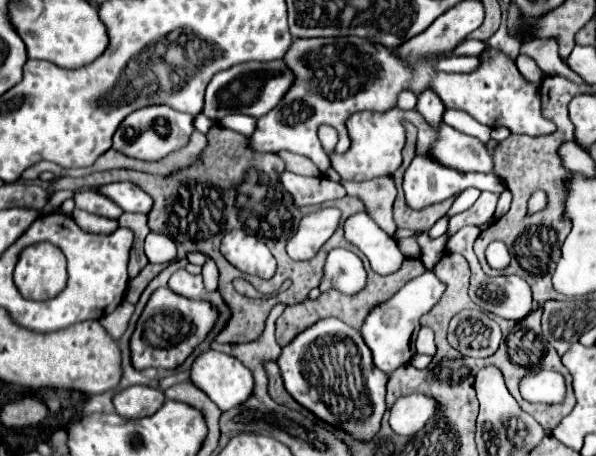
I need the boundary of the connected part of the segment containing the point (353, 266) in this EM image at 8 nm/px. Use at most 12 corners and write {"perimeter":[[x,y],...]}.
{"perimeter":[[348,249],[328,253],[320,291],[346,295],[366,285],[358,255]]}

